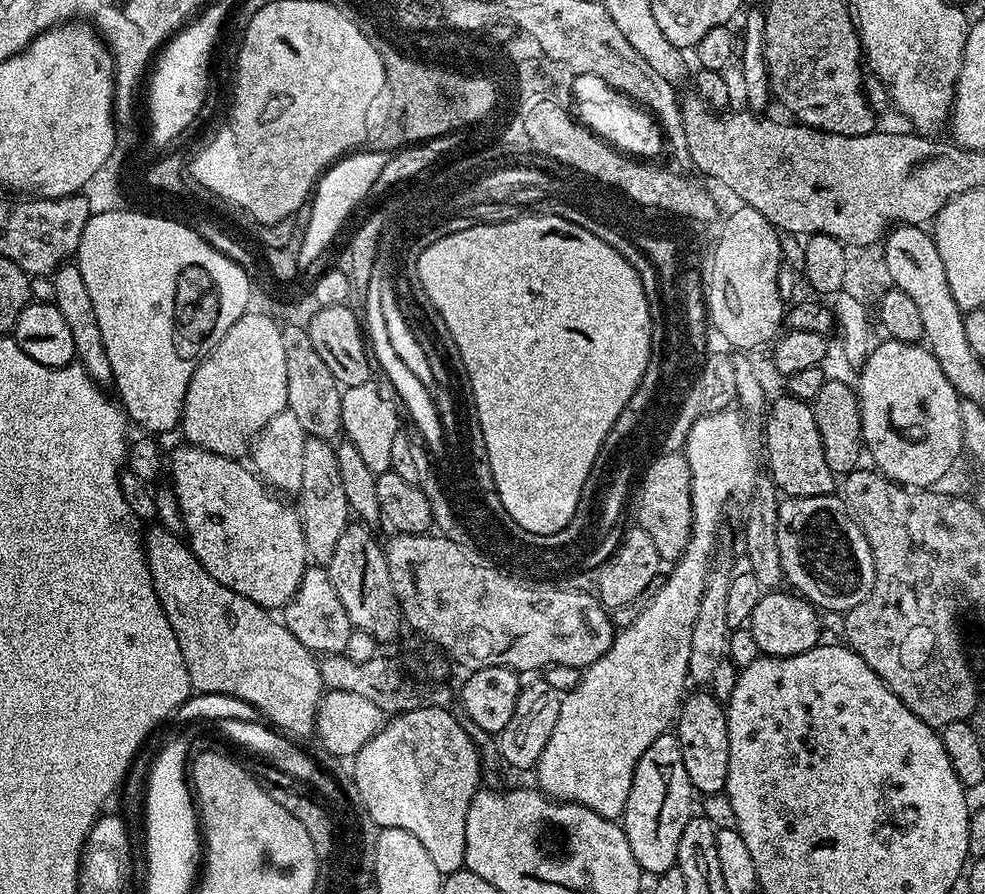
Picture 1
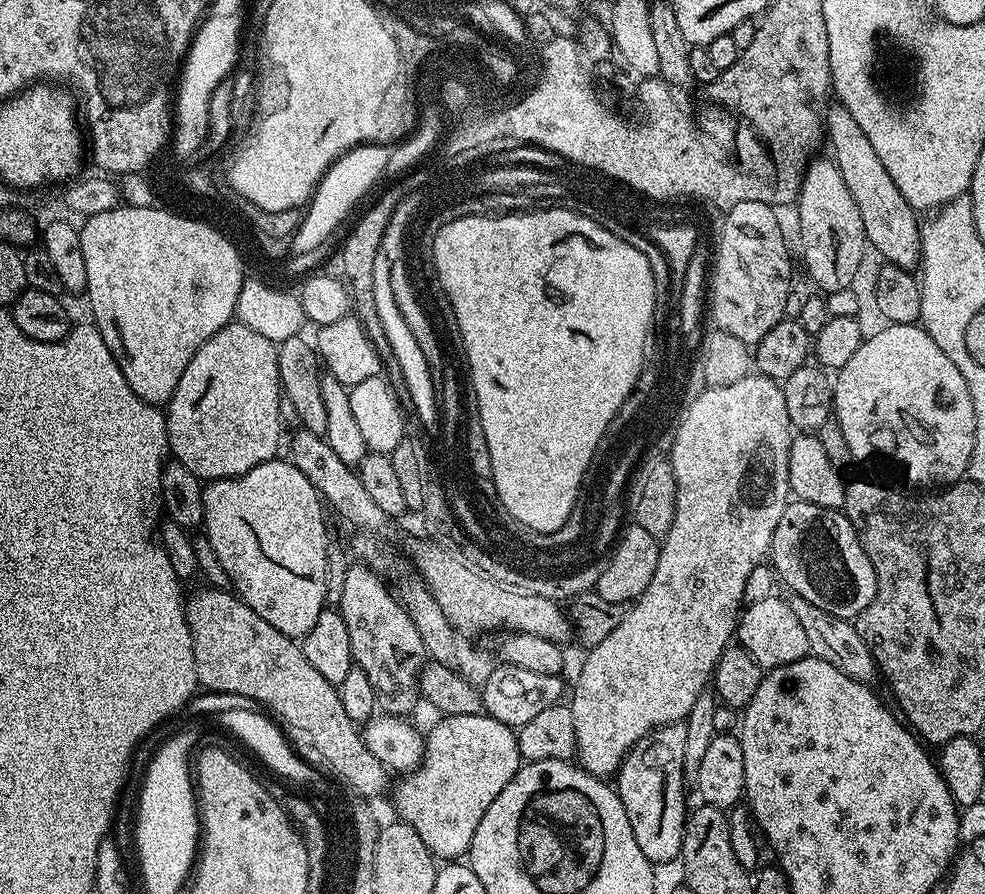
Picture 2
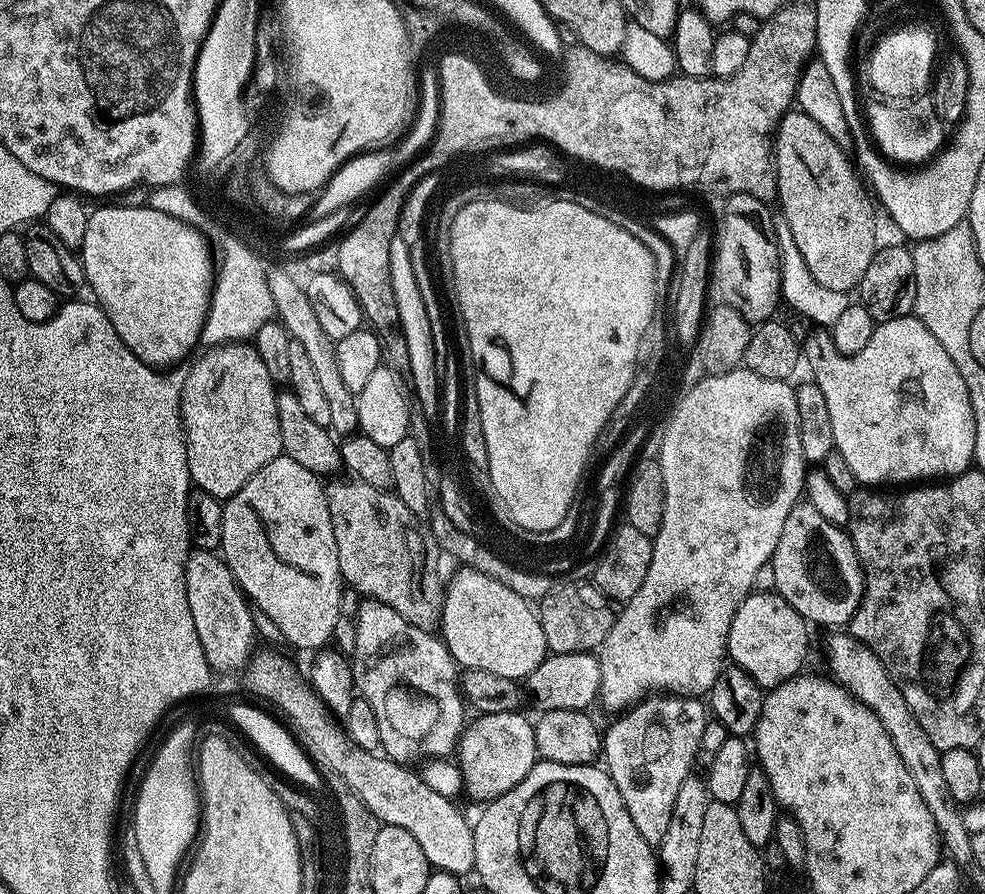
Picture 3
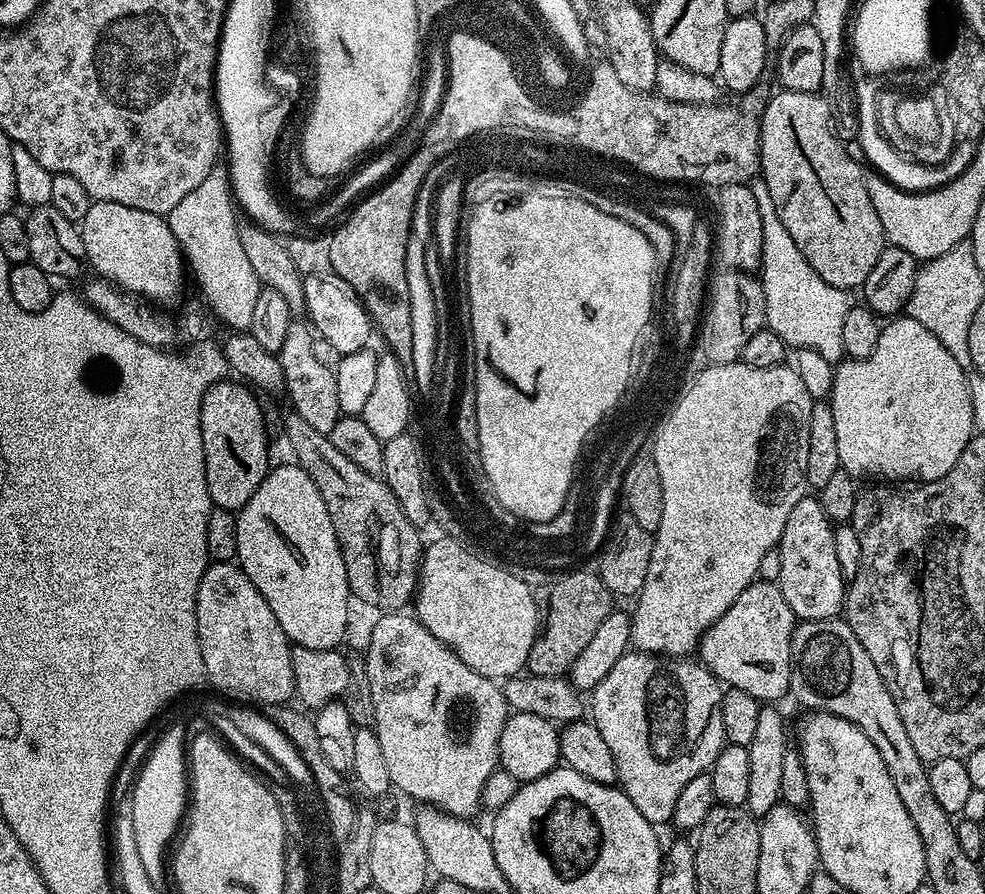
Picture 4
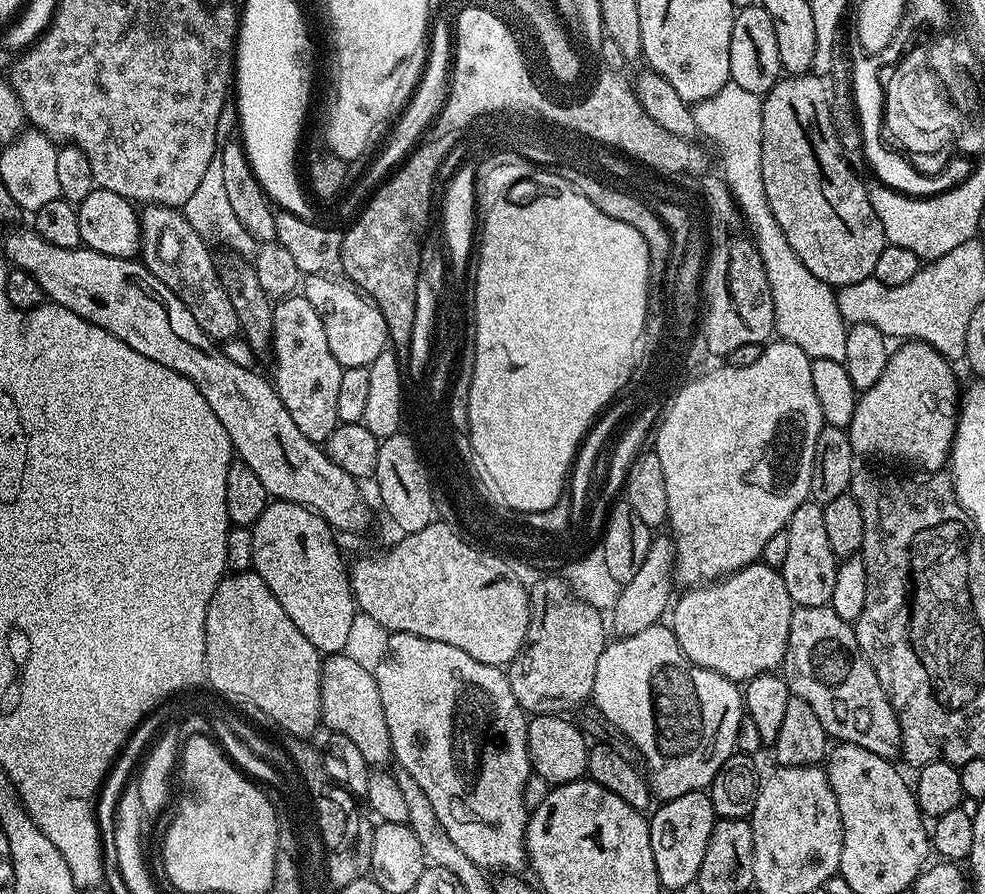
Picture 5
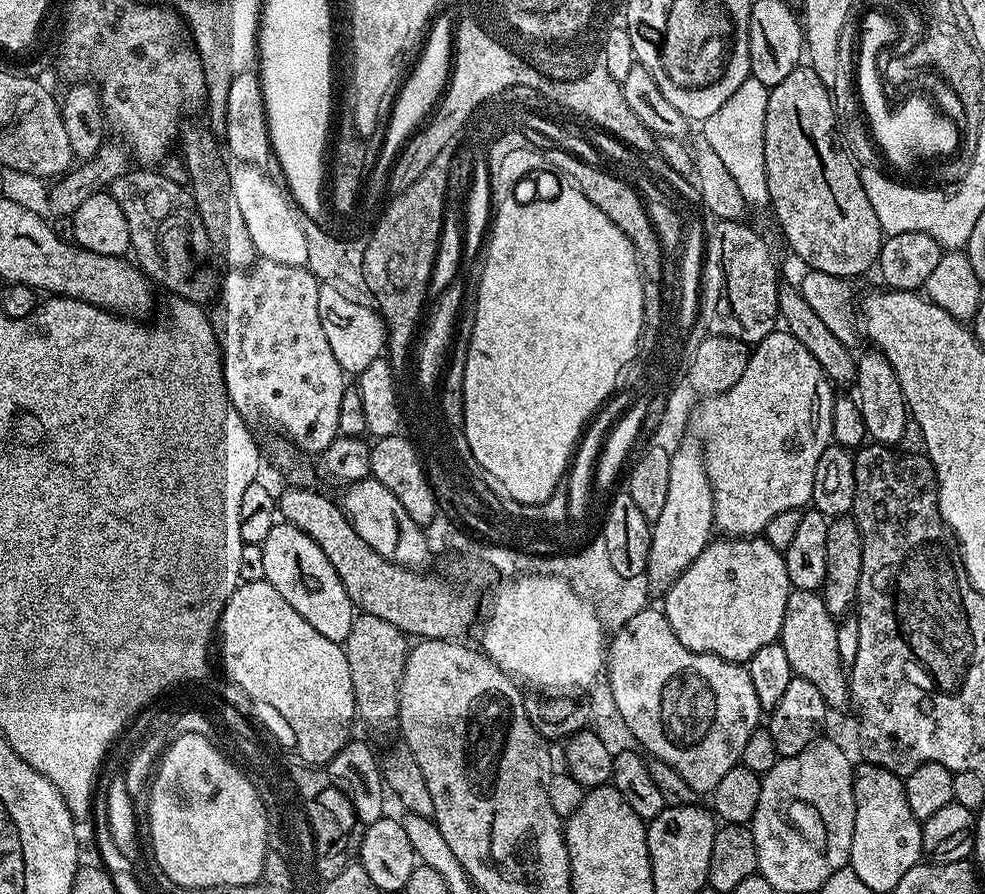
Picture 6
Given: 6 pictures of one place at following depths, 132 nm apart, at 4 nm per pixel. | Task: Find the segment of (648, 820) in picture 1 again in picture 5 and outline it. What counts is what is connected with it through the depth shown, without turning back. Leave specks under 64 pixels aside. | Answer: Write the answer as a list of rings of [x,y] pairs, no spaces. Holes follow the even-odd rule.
[[[667,623],[646,626],[646,630],[638,634],[613,641],[613,644],[612,641],[605,643],[602,658],[598,658],[591,703],[596,704],[609,725],[626,734],[640,751],[646,779],[657,801],[672,800],[692,791],[705,791],[714,774],[722,770],[722,762],[736,752],[738,726],[746,718],[741,685],[714,670],[690,662],[690,658],[682,654],[682,646],[678,646],[678,638]]]

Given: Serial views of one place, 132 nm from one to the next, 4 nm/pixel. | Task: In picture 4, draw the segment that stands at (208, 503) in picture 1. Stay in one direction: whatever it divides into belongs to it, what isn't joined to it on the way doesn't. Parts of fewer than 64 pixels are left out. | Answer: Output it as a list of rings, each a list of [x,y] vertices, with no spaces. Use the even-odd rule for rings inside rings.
[[[298,463],[280,464],[264,477],[262,486],[250,494],[250,502],[236,513],[238,526],[238,550],[236,560],[240,569],[258,586],[258,594],[266,598],[266,606],[274,610],[278,626],[289,641],[310,650],[339,649],[347,624],[347,600],[349,596],[346,565],[335,534],[326,502],[315,485],[314,479]]]

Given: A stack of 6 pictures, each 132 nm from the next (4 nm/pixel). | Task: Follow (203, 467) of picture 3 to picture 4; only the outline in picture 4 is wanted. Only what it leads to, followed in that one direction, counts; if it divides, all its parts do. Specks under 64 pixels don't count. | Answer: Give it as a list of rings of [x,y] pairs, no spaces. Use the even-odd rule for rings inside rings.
[[[228,383],[213,384],[200,400],[202,450],[206,462],[206,486],[213,505],[237,513],[246,502],[250,502],[250,494],[262,486],[270,471],[270,463],[264,412],[256,401],[257,393],[243,383]]]

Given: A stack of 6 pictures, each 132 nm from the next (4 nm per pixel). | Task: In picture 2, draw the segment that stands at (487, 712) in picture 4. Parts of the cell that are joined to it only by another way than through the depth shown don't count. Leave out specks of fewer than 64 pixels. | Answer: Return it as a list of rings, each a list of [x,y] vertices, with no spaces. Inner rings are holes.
[[[353,563],[346,574],[338,611],[346,622],[346,630],[350,630],[350,650],[355,667],[366,670],[366,678],[370,678],[370,686],[374,686],[379,697],[379,707],[392,716],[407,717],[416,700],[418,702],[420,672],[426,663],[426,653],[422,636],[411,621],[410,614],[394,595],[393,589],[389,585],[388,589],[384,582],[385,577],[365,563]]]

